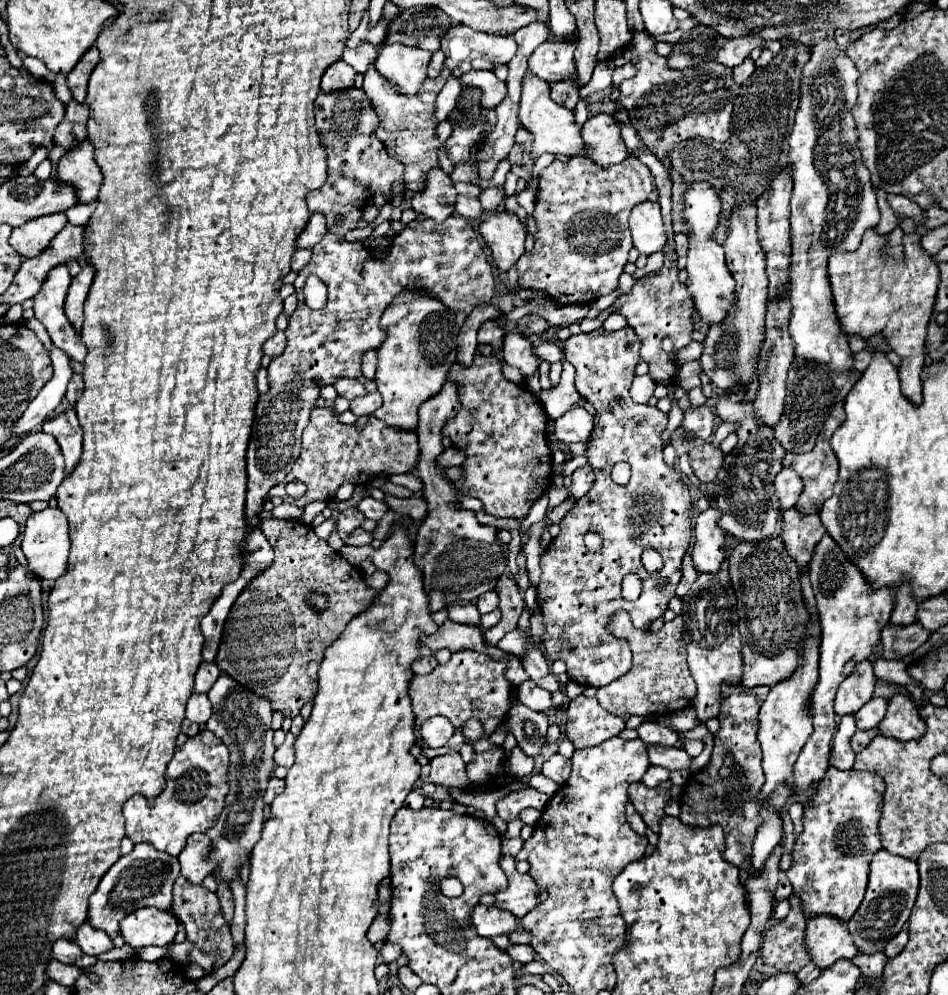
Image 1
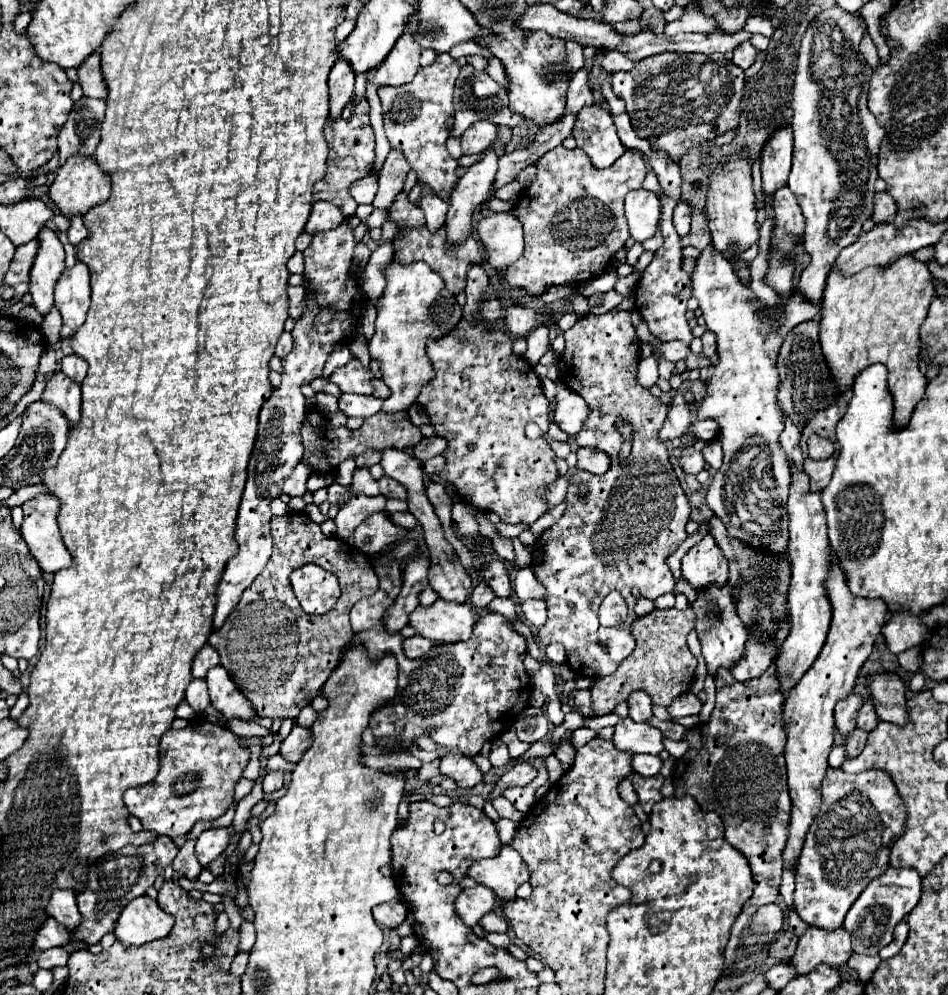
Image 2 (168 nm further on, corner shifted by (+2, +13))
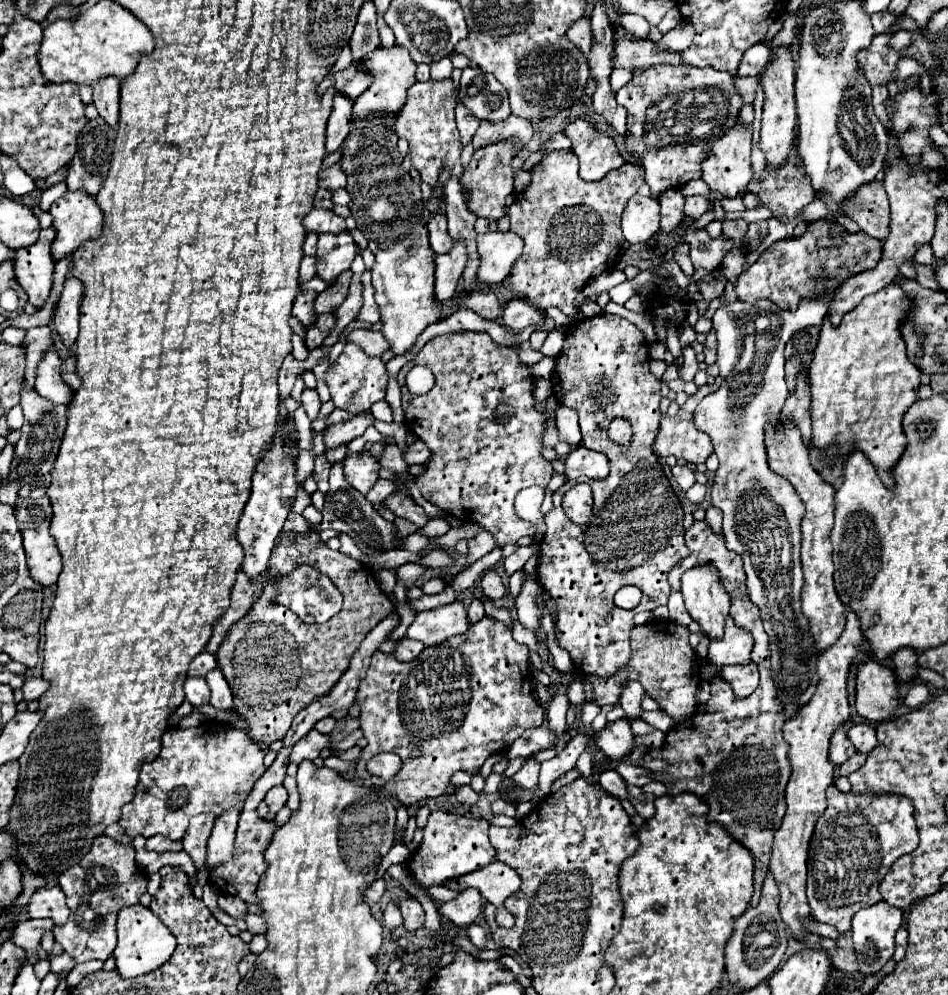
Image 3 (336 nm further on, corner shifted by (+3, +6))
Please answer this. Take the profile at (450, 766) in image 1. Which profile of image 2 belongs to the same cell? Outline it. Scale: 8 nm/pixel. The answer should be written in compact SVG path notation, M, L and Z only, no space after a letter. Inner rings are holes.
M450 752L450 756L442 758L440 772L452 778L458 784L458 788L466 788L466 790L474 788L484 778L472 758L456 756L456 752Z

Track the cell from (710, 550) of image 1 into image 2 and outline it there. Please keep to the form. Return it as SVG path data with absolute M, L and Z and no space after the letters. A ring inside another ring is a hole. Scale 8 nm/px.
M704 536L684 558L682 578L694 588L702 590L712 584L728 584L728 562L712 536Z

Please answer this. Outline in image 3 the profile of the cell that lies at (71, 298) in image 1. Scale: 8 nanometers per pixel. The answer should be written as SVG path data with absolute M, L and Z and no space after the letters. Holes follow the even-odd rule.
M69 277L63 285L63 293L55 305L53 323L57 327L59 339L65 347L71 347L79 333L79 309L83 303L85 285L77 277Z

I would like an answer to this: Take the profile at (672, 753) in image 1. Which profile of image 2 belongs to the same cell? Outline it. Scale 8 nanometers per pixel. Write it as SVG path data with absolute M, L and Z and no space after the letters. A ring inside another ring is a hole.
M626 716L616 724L612 742L618 750L630 754L660 754L664 750L662 738L664 736L658 728L652 728L650 724L636 724L630 716Z

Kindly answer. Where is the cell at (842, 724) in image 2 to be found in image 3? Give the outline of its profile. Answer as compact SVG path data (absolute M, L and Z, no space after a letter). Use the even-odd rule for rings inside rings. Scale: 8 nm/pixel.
M847 719L845 723L841 723L841 727L833 733L831 737L831 749L829 749L829 759L833 765L841 765L843 761L849 759L849 755L855 753L853 743L849 743L847 731L853 727L853 721Z

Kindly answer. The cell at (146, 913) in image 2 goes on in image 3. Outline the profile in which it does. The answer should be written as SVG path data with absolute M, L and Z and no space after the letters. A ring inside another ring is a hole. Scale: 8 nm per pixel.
M141 903L123 907L117 917L117 947L113 951L113 957L117 959L117 969L121 977L139 977L153 969L157 969L161 963L169 959L169 955L175 951L175 937L171 931L161 923L159 917L153 915L149 907L143 907Z

